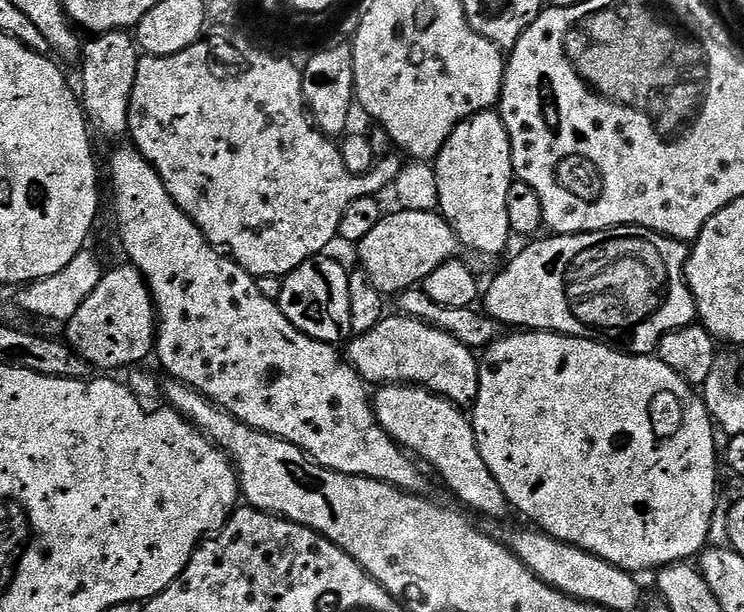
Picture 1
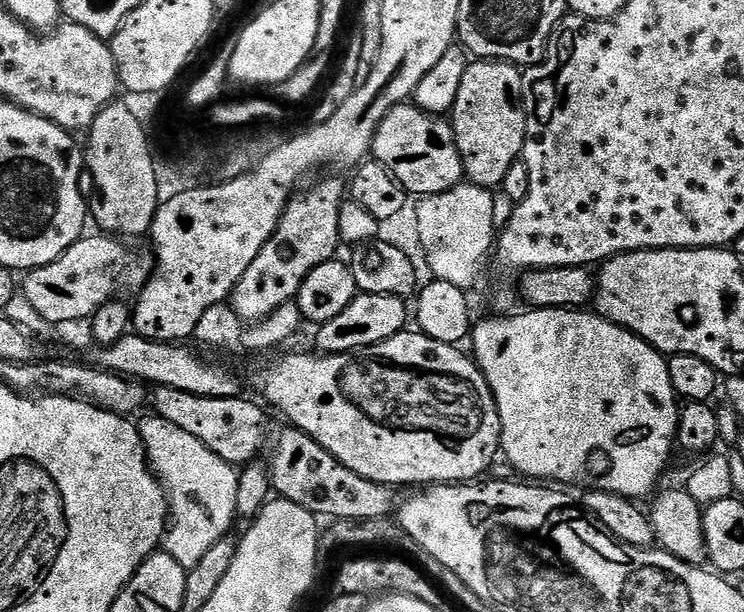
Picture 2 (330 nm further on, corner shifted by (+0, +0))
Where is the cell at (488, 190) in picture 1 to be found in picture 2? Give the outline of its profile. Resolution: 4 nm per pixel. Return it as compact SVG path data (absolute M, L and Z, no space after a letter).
M502 60L469 63L466 78L462 78L462 87L458 90L458 98L450 113L450 123L454 130L454 138L458 142L458 154L467 183L489 190L499 189L506 178L506 170L510 170L510 166L514 166L514 162L521 159L528 125L528 119L518 99L521 92L522 72L517 65L506 64Z

